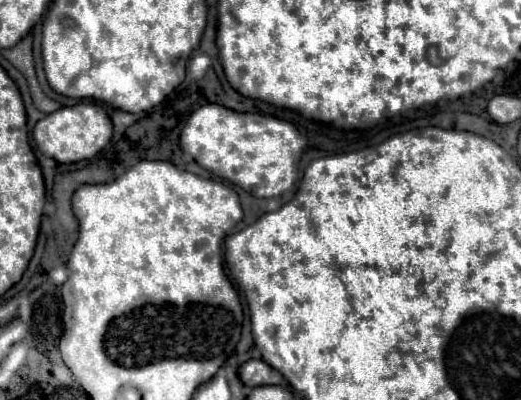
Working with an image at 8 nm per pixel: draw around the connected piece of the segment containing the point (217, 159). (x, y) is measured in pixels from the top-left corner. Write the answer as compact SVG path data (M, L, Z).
M205 104L197 108L179 136L181 150L191 154L199 166L241 186L257 198L281 196L295 184L305 142L305 136L301 136L301 132L287 120L263 114L241 114L221 104Z

